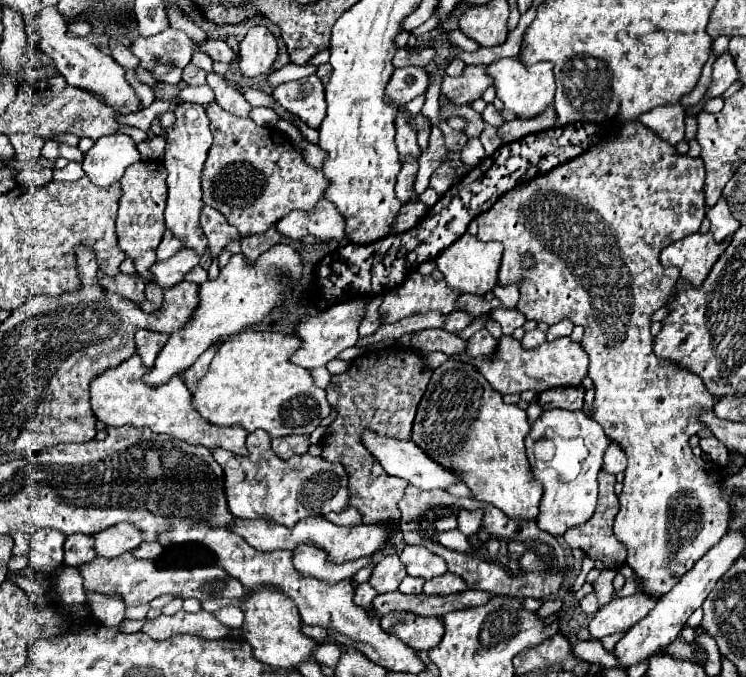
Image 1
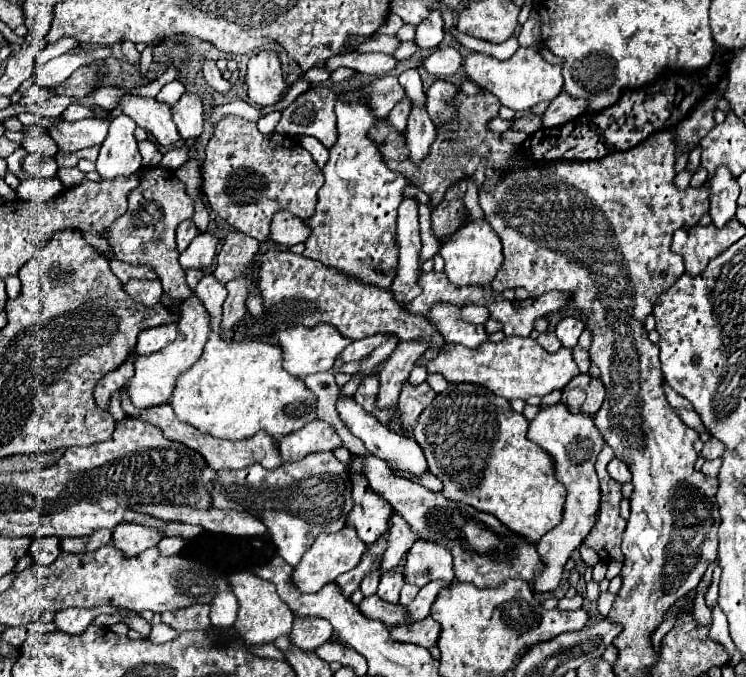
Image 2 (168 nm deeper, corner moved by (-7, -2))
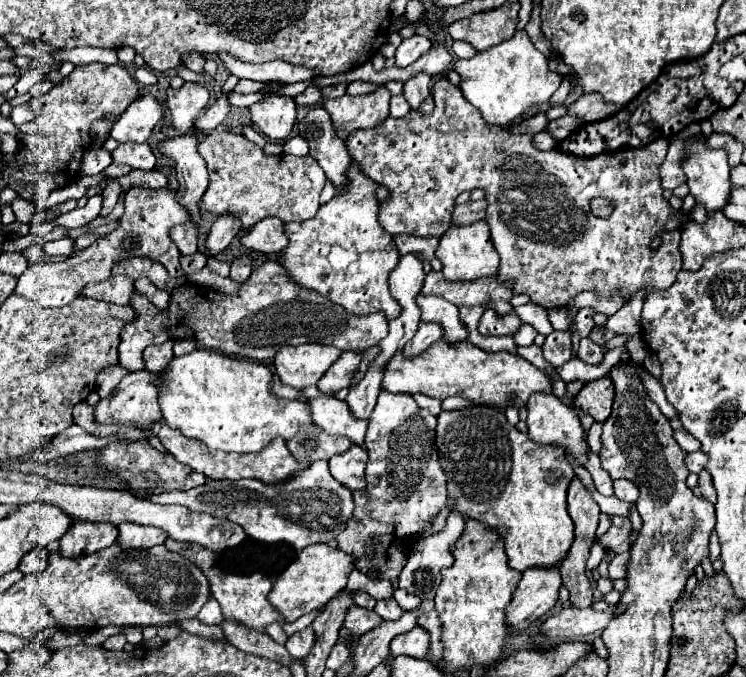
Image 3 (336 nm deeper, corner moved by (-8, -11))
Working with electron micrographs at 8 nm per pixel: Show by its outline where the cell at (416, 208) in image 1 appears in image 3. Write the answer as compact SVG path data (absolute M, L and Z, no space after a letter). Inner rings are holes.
M479 200L479 202L467 202L461 206L455 206L453 210L453 224L455 226L465 226L465 224L473 224L477 220L485 218L485 208L487 208L487 200Z

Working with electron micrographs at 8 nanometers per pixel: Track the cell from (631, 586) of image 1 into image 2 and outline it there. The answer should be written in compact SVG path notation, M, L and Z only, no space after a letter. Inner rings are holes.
M610 591L600 593L600 597L598 597L598 611L600 611L602 617L606 617L606 613L610 611L610 607L612 607L612 603L614 603L614 599L616 599L616 595L612 595Z

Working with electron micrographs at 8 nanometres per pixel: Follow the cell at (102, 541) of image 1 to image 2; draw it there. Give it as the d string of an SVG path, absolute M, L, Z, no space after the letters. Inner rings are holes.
M120 523L112 531L112 545L128 557L136 557L142 551L156 547L160 539L162 539L162 535L156 529L142 527L136 523Z

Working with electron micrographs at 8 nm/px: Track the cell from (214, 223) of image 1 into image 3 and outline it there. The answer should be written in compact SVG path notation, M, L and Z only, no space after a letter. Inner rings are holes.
M239 256L239 258L235 258L233 264L231 264L231 274L229 274L229 278L231 278L233 282L239 282L239 284L241 284L241 282L245 282L245 280L249 278L251 270L253 270L251 260L249 260L247 256Z

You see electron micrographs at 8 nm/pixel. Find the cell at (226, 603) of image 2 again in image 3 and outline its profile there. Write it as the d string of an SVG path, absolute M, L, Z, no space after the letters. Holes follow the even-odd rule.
M211 598L211 600L201 608L201 612L197 614L197 620L201 620L203 624L217 624L217 626L223 622L221 606L217 604L215 598Z

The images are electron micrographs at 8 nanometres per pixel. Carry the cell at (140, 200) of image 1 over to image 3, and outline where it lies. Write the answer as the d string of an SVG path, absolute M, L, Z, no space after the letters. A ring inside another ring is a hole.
M131 188L125 194L125 214L121 216L121 224L111 234L103 236L101 240L93 242L89 248L77 252L73 258L59 262L59 264L35 264L29 266L17 280L17 286L13 294L25 296L39 306L53 308L53 306L65 306L73 302L79 294L79 290L87 282L101 282L109 278L109 272L115 262L131 256L147 256L151 260L161 262L171 278L181 278L183 270L179 264L179 250L169 238L169 230L175 224L189 222L187 210L175 200L175 190L159 188L159 190L145 190L145 188Z

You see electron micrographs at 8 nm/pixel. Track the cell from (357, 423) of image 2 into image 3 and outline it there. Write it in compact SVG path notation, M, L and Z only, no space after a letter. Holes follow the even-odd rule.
M319 396L307 400L311 408L311 418L317 426L321 426L327 434L333 436L347 436L353 444L365 442L367 422L355 420L345 402L337 400L335 396Z

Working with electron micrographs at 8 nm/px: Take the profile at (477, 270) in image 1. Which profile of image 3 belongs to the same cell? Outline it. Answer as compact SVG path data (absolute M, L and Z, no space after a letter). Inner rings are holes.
M479 220L469 226L451 226L439 238L435 256L441 260L443 276L447 280L477 280L483 276L497 274L497 270L499 270L499 254L491 242L489 226L485 220Z

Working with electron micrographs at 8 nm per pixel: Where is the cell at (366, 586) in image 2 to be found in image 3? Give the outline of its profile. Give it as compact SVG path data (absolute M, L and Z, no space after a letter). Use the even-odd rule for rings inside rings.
M355 444L347 452L329 458L329 472L349 490L365 490L365 466L367 450Z

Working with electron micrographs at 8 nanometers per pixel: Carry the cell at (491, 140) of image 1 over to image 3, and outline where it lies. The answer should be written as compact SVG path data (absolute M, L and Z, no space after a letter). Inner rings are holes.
M547 132L535 134L533 140L535 140L535 144L537 144L539 150L551 150L551 148L557 148L557 144L559 144L559 140L555 140L555 138L553 138L551 134L547 134Z

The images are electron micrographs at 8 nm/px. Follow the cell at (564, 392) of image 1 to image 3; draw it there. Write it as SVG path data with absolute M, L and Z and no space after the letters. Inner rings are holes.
M603 376L599 380L587 382L585 388L575 396L575 406L579 406L583 412L593 416L599 422L605 422L611 414L615 398L615 388L609 376Z

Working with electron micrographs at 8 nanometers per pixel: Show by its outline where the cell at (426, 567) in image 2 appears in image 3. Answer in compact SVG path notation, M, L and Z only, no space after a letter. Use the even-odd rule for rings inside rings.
M453 506L441 532L435 532L435 534L431 534L427 538L421 538L421 540L417 540L411 546L409 560L407 560L407 564L403 568L403 572L399 574L399 588L407 590L407 592L411 592L415 596L419 596L421 600L433 600L435 594L437 594L437 588L441 584L441 570L443 568L449 568L453 564L453 554L449 552L449 546L461 536L463 526L465 526L465 520L457 512L457 508Z

